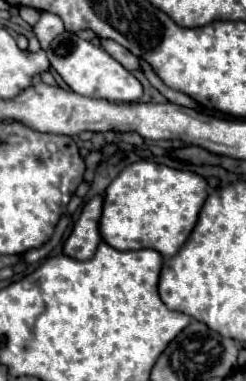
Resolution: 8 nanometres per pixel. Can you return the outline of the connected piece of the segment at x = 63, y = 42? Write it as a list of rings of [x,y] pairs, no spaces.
[[[62,32],[50,44],[48,60],[50,66],[62,76],[62,80],[82,96],[104,98],[110,102],[136,102],[142,96],[142,84],[128,72],[120,62],[116,62],[106,50],[82,40],[72,32]]]

